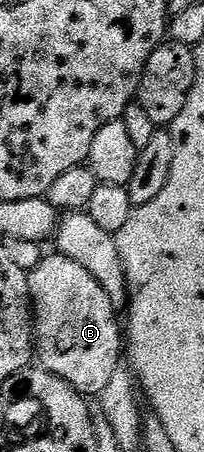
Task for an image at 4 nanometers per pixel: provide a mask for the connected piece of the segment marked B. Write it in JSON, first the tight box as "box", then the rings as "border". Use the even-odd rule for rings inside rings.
{"box":[28,252,123,396],"border":[[[53,252],[42,257],[35,269],[28,271],[29,300],[35,339],[35,358],[40,369],[59,376],[71,388],[86,396],[100,396],[107,387],[114,385],[117,365],[123,362],[123,326],[115,315],[115,307],[109,303],[103,288],[75,260]]]}

